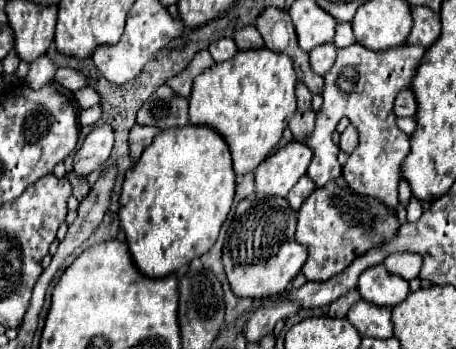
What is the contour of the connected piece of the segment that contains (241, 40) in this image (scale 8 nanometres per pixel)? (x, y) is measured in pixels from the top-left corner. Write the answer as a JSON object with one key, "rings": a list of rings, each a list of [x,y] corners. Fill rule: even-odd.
{"rings":[[[246,26],[240,32],[234,34],[234,42],[240,50],[252,50],[252,48],[264,48],[264,40],[260,32],[254,26]]]}

